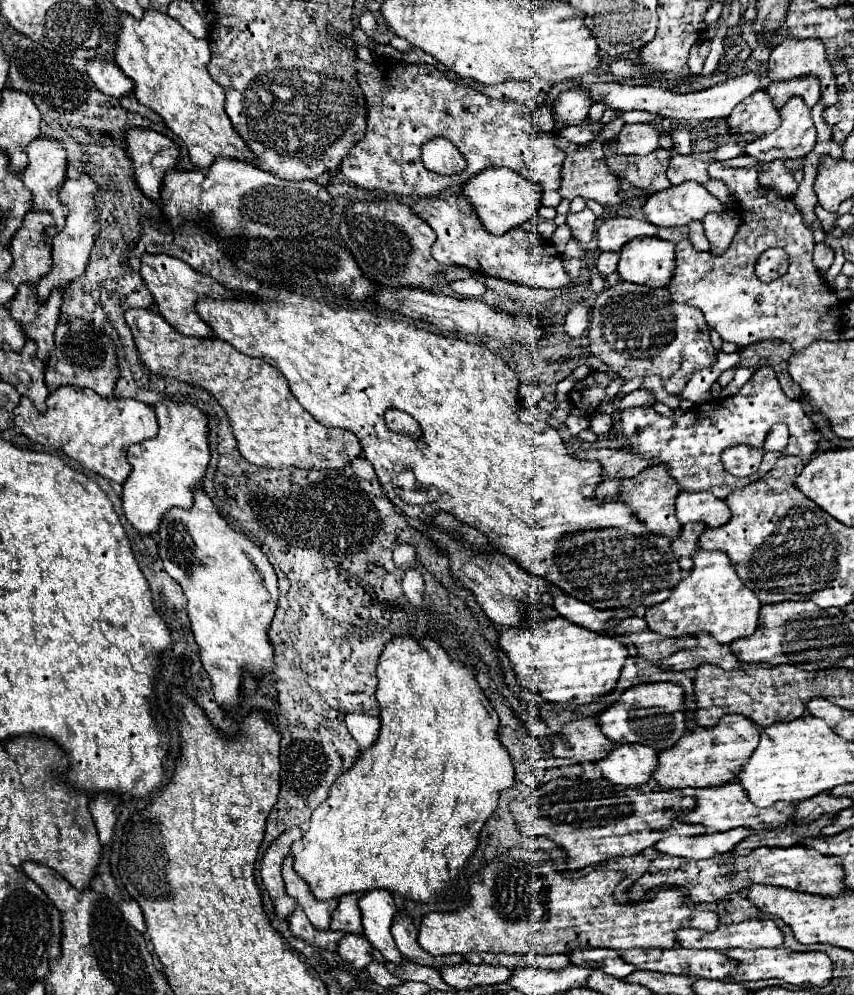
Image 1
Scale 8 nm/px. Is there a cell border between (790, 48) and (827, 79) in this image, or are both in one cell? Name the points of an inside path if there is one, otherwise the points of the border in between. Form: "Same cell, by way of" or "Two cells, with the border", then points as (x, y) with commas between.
Same cell, by way of (811, 65)

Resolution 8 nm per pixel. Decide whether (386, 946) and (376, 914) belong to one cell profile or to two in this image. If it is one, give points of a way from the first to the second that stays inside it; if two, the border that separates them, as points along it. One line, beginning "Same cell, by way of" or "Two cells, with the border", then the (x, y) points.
Same cell, by way of (381, 929)

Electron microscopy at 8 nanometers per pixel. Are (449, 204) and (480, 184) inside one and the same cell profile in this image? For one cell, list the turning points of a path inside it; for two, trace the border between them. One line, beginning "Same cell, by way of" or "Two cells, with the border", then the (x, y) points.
Two cells, with the border (458, 192), (473, 206), (483, 227), (489, 233), (498, 236), (504, 235), (507, 231), (521, 226)

